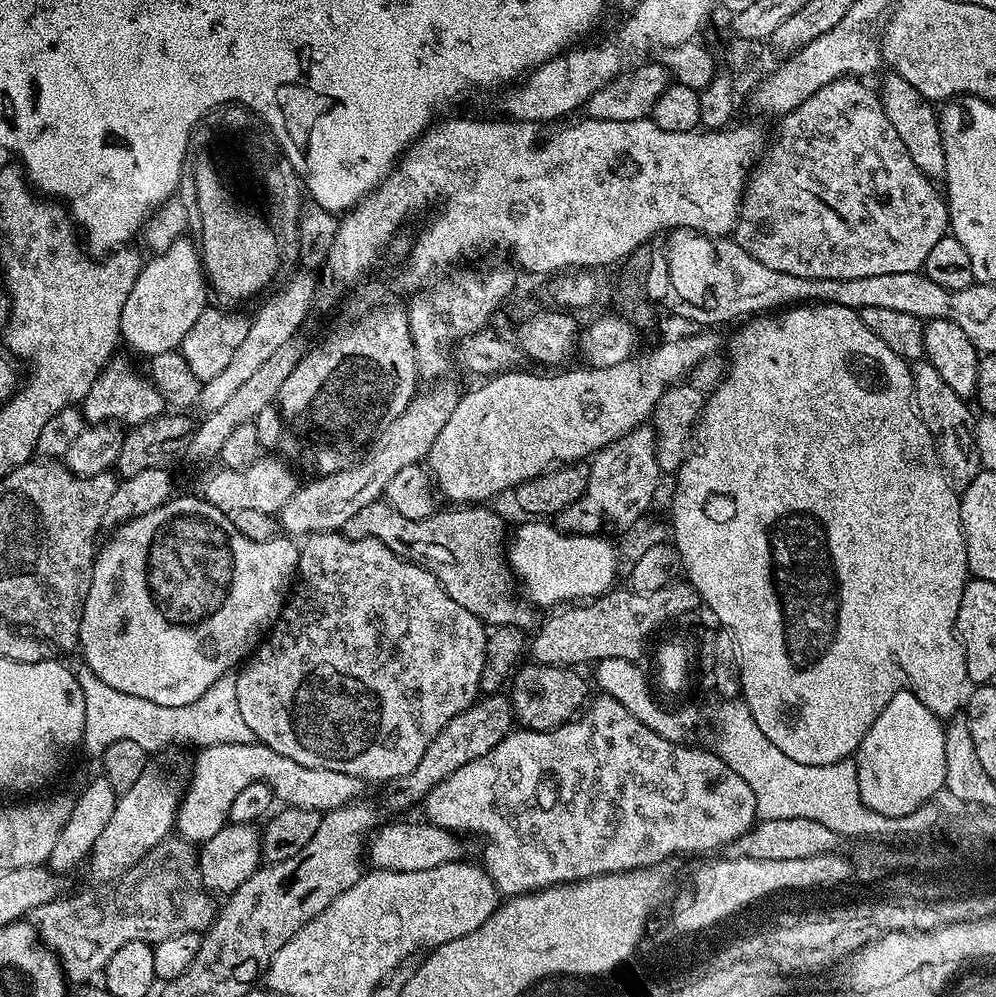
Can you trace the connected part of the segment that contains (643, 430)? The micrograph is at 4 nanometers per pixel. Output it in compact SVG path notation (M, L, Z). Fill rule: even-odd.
M645 422L591 457L586 494L555 516L556 527L572 536L595 536L603 533L607 524L623 530L638 521L649 511L662 480L656 446L653 425Z

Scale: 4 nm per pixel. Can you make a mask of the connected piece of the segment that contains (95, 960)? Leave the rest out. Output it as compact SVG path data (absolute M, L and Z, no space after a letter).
M183 838L163 840L158 842L158 846L154 846L154 850L146 853L138 863L130 866L130 870L126 870L124 876L115 881L114 887L111 889L113 892L104 901L95 900L88 892L80 892L77 896L64 894L38 906L34 913L36 931L39 932L40 939L55 952L57 960L60 961L60 967L63 968L64 975L69 981L91 981L88 979L91 976L99 977L103 973L106 962L110 962L110 958L114 958L114 950L126 946L126 942L144 940L154 946L174 934L203 933L205 928L209 928L216 919L218 904L212 901L215 899L201 884L199 876L200 870L193 845Z

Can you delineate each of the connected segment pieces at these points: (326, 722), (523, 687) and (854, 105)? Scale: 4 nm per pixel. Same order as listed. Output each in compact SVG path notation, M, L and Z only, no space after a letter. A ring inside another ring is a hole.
M339 531L314 532L303 537L299 549L298 566L302 566L302 570L298 573L298 579L304 582L304 588L302 592L297 592L300 598L296 602L285 603L276 623L256 645L256 651L243 661L242 667L235 673L238 711L259 743L302 766L318 770L339 770L342 774L350 774L365 782L399 782L406 774L410 774L410 770L414 770L414 766L418 766L418 762L422 762L426 746L434 742L434 738L444 729L446 722L450 722L450 718L462 714L462 710L475 704L481 695L484 647L488 641L486 625L483 620L458 606L458 602L454 602L454 598L446 594L446 590L438 582L438 578L434 578L432 572L427 572L420 564L413 564L412 561L404 559L399 552L390 550L380 540L374 540L369 536L361 540L351 540Z
M528 662L517 667L511 681L512 715L521 729L529 732L549 732L576 719L589 703L588 684L572 666Z
M845 78L835 80L822 90L810 94L802 106L779 117L776 128L776 137L771 137L766 151L761 155L758 163L753 167L748 183L744 185L744 196L740 200L740 219L737 220L734 229L734 239L737 244L762 262L762 266L768 266L770 270L778 270L782 274L792 274L798 278L874 278L874 274L906 274L918 272L923 269L926 257L930 255L930 249L940 239L949 235L948 201L942 195L941 189L928 177L914 166L914 158L902 146L902 138L898 138L898 130L886 118L884 108L880 105L879 95L867 88L865 81L860 78Z

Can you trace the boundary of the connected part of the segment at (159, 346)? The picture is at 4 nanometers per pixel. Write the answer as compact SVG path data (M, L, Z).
M181 238L174 242L165 253L153 255L152 261L145 263L140 269L138 278L134 282L134 290L130 290L130 298L126 298L126 306L122 306L122 318L120 319L120 338L126 345L129 344L136 352L148 358L155 358L163 352L175 352L181 347L198 316L205 310L209 303L210 288L206 283L204 266L200 262L200 253L197 245Z

